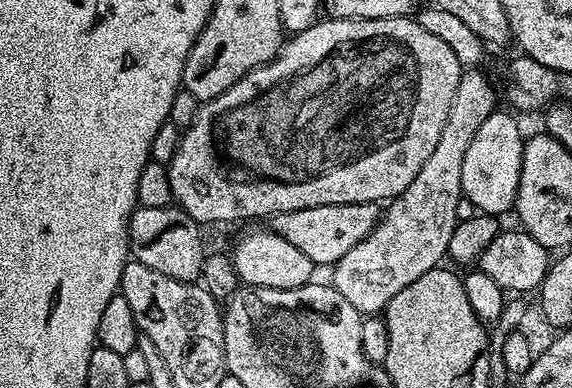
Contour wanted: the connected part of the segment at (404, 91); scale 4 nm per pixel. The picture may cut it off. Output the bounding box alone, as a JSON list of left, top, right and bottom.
[167,16,463,227]

